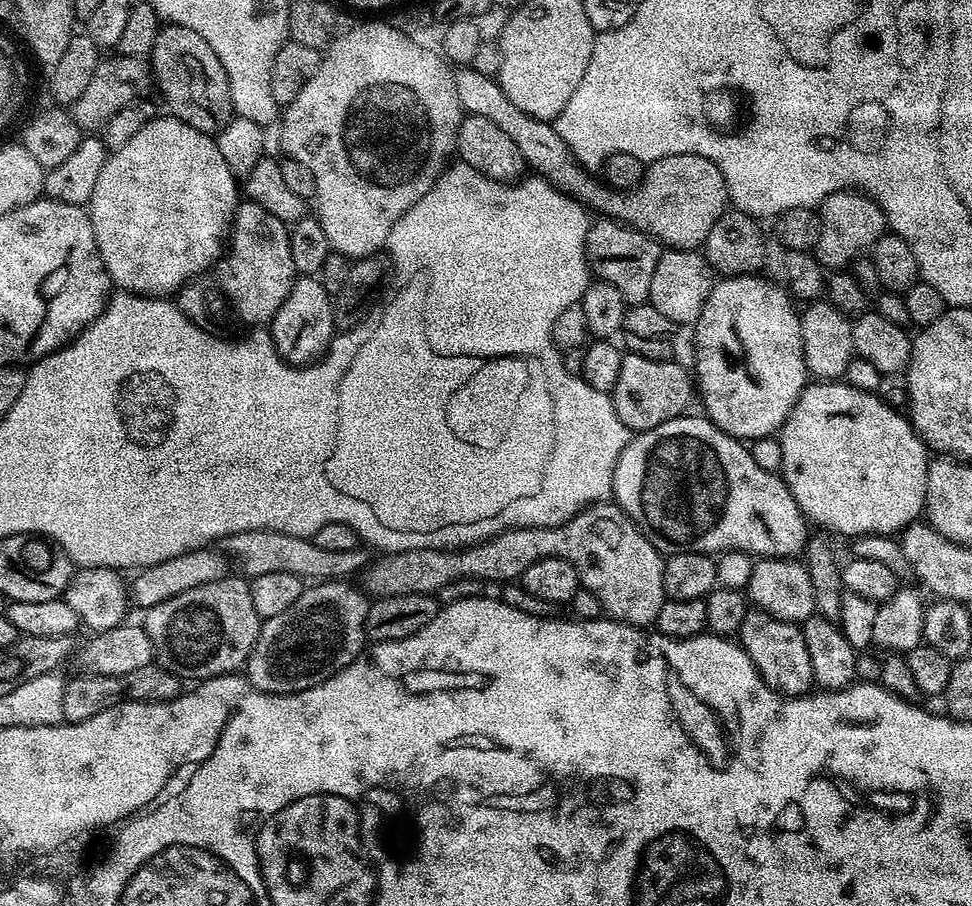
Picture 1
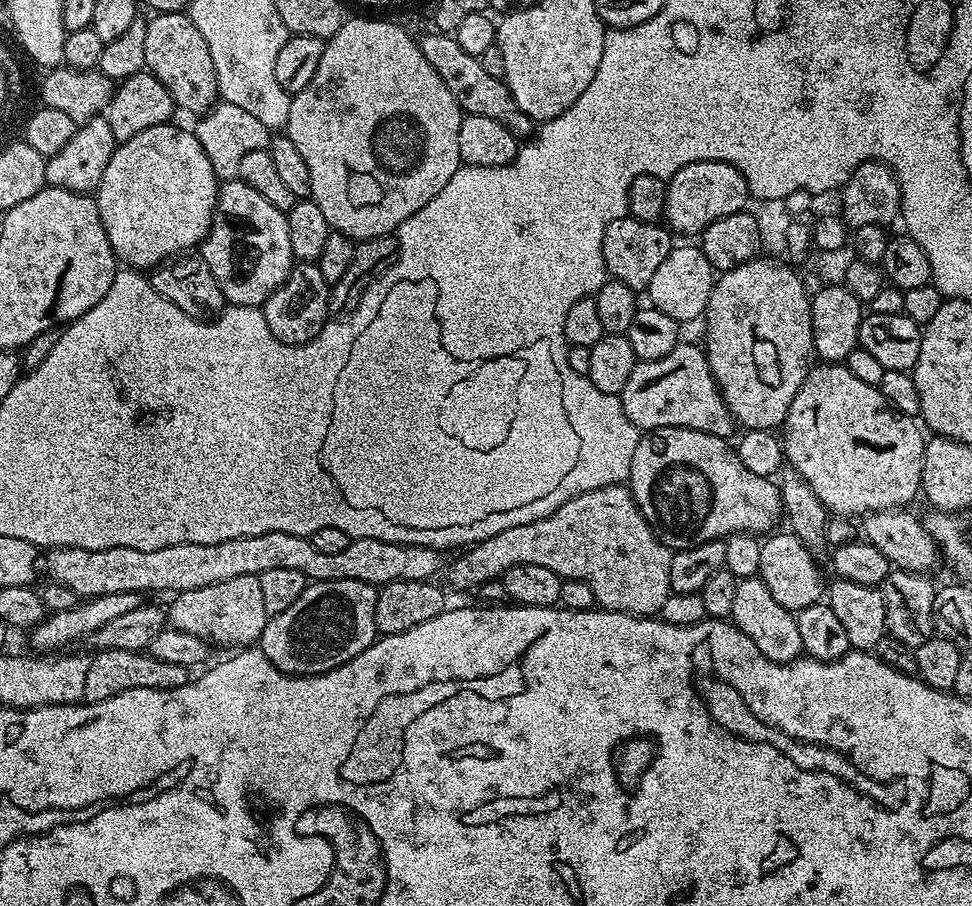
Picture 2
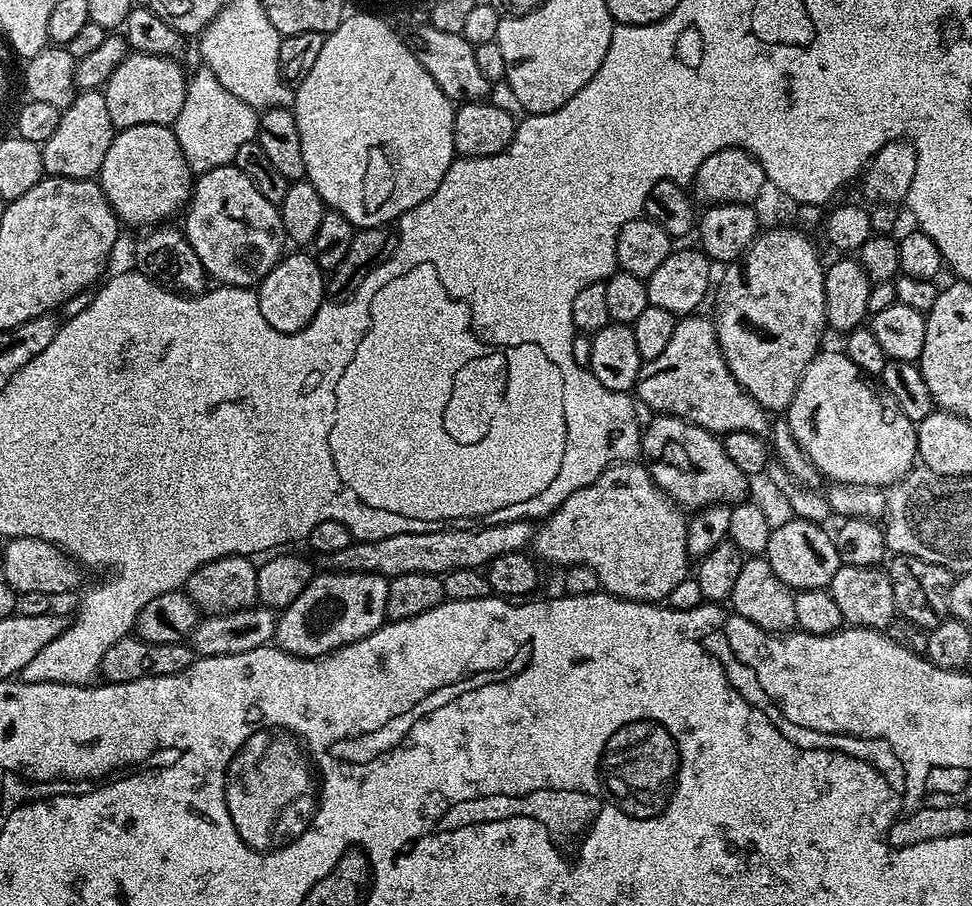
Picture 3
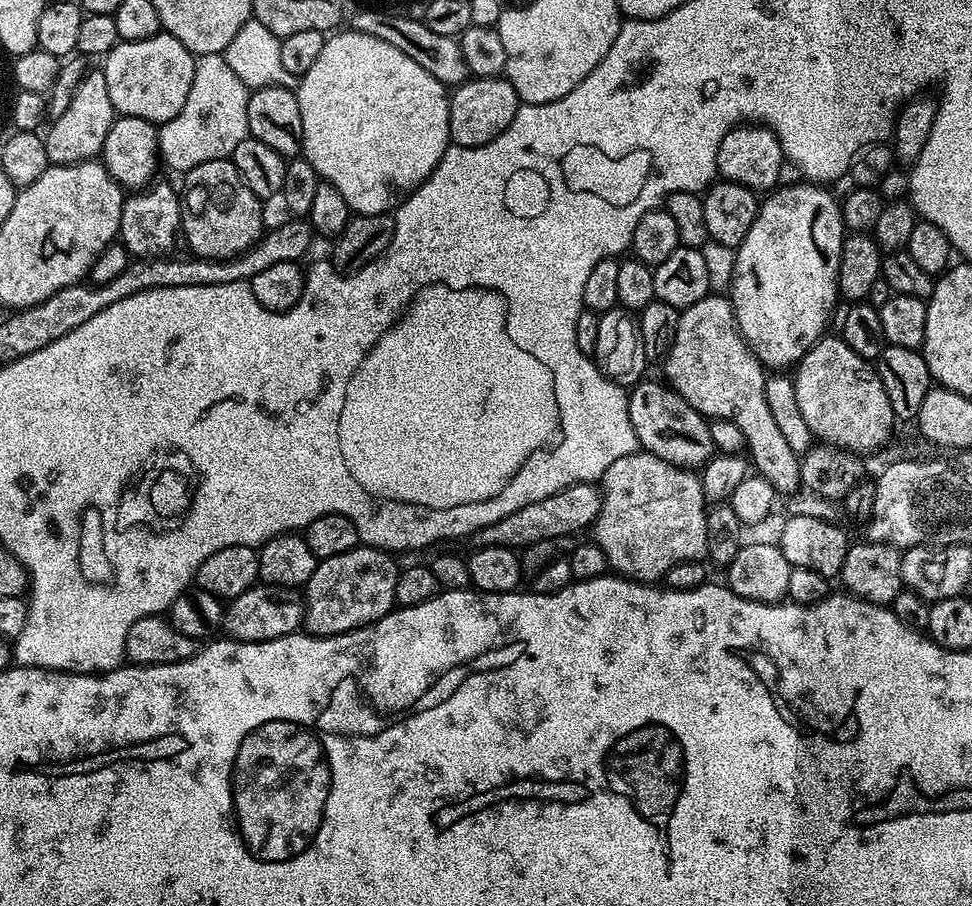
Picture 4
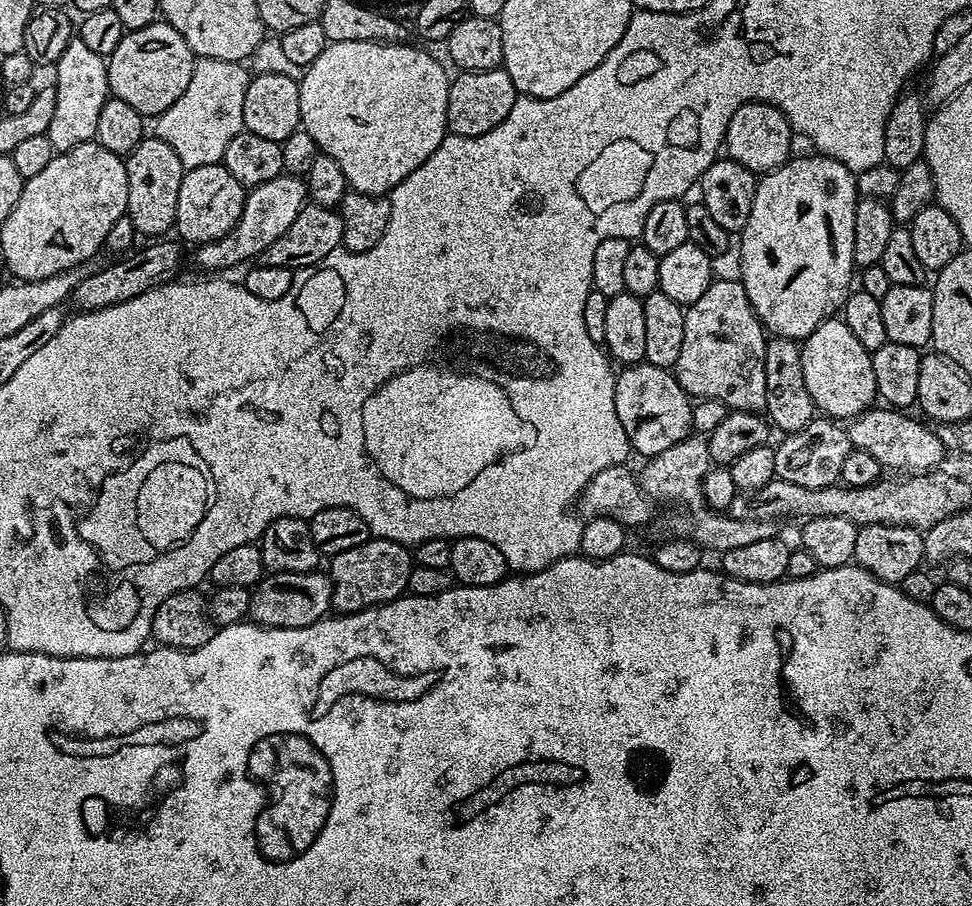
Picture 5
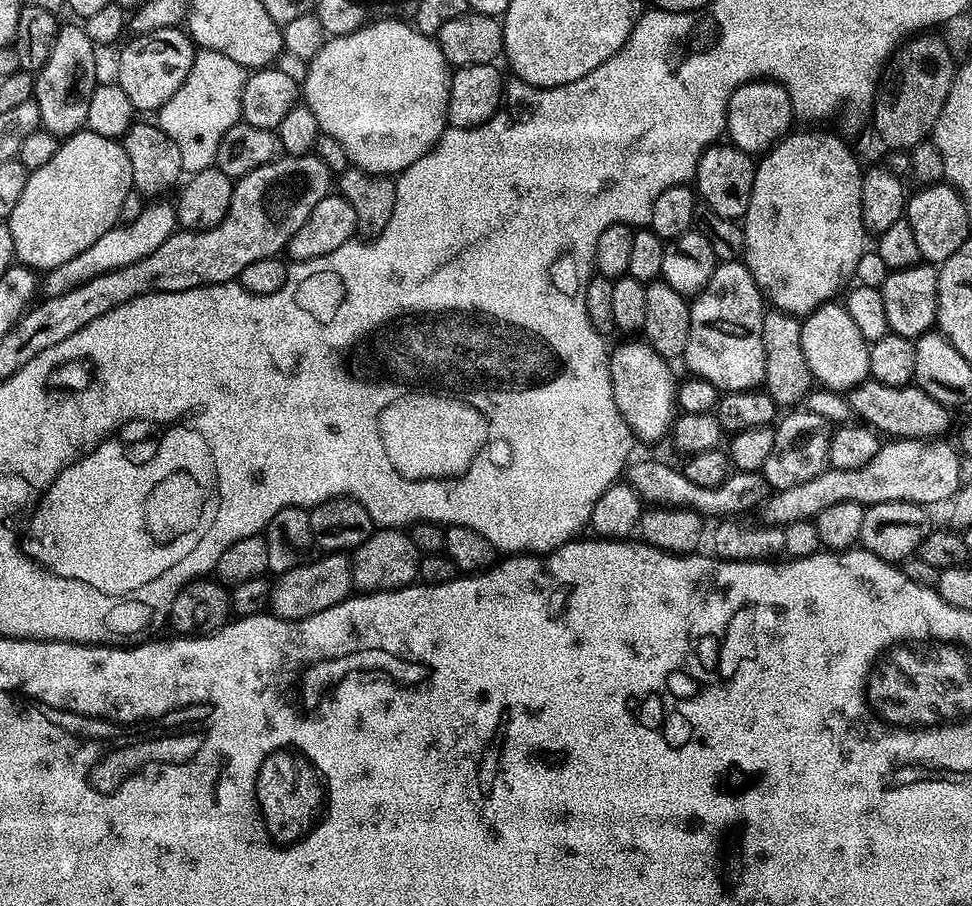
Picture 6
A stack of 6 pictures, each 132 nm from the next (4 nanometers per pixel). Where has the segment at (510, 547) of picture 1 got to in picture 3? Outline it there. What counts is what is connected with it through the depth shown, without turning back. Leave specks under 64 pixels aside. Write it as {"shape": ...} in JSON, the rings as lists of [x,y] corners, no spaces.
{"shape":[[[643,463],[613,464],[597,480],[590,482],[590,486],[574,490],[574,494],[570,494],[570,498],[558,505],[541,524],[544,525],[533,531],[531,551],[548,564],[590,566],[590,570],[598,574],[601,589],[611,596],[640,600],[643,604],[664,602],[678,582],[689,579],[690,557],[686,550],[688,520],[677,504],[652,481],[652,475]]]}

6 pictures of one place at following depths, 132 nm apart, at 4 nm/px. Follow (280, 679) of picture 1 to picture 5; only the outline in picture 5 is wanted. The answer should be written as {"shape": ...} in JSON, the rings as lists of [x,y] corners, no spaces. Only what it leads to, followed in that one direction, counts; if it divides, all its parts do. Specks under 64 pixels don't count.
{"shape":[[[370,538],[354,550],[342,550],[342,554],[331,557],[332,608],[337,613],[361,612],[375,608],[377,604],[389,604],[408,592],[410,574],[414,567],[414,556],[405,545],[379,538]]]}

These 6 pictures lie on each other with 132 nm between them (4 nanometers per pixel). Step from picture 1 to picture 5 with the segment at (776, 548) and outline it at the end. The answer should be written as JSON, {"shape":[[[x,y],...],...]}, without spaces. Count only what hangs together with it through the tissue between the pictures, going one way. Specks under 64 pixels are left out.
{"shape":[[[647,362],[629,364],[619,369],[614,386],[614,410],[622,430],[626,430],[631,451],[643,458],[662,454],[678,442],[682,442],[693,431],[693,401],[685,387],[669,369],[659,368]]]}

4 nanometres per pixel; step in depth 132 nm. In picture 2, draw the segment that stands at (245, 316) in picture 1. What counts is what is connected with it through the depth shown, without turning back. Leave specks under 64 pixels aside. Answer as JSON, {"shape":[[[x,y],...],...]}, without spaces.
{"shape":[[[239,178],[225,180],[216,193],[212,225],[198,256],[201,261],[208,256],[203,267],[229,305],[260,308],[286,283],[294,267],[288,217],[278,206],[270,206],[254,186],[246,186]]]}

